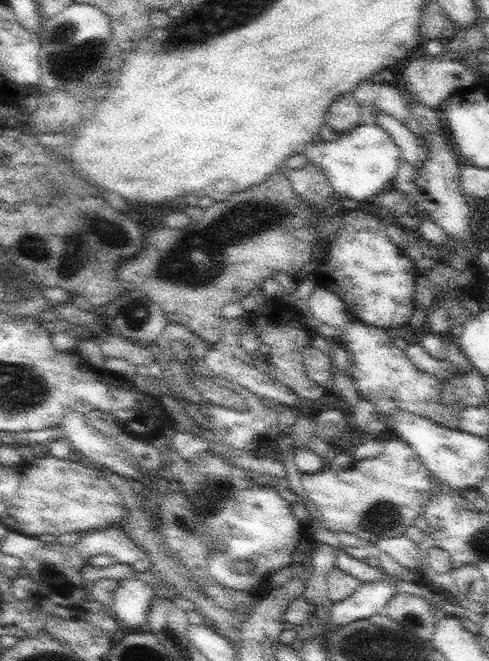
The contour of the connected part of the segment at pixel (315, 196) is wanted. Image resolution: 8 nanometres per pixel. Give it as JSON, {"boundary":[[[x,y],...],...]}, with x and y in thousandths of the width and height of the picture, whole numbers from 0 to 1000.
{"boundary":[[[626,245],[620,254],[589,257],[589,271],[601,283],[601,290],[626,307],[646,309],[654,303],[667,303],[671,297],[685,300],[683,284],[650,248]]]}

